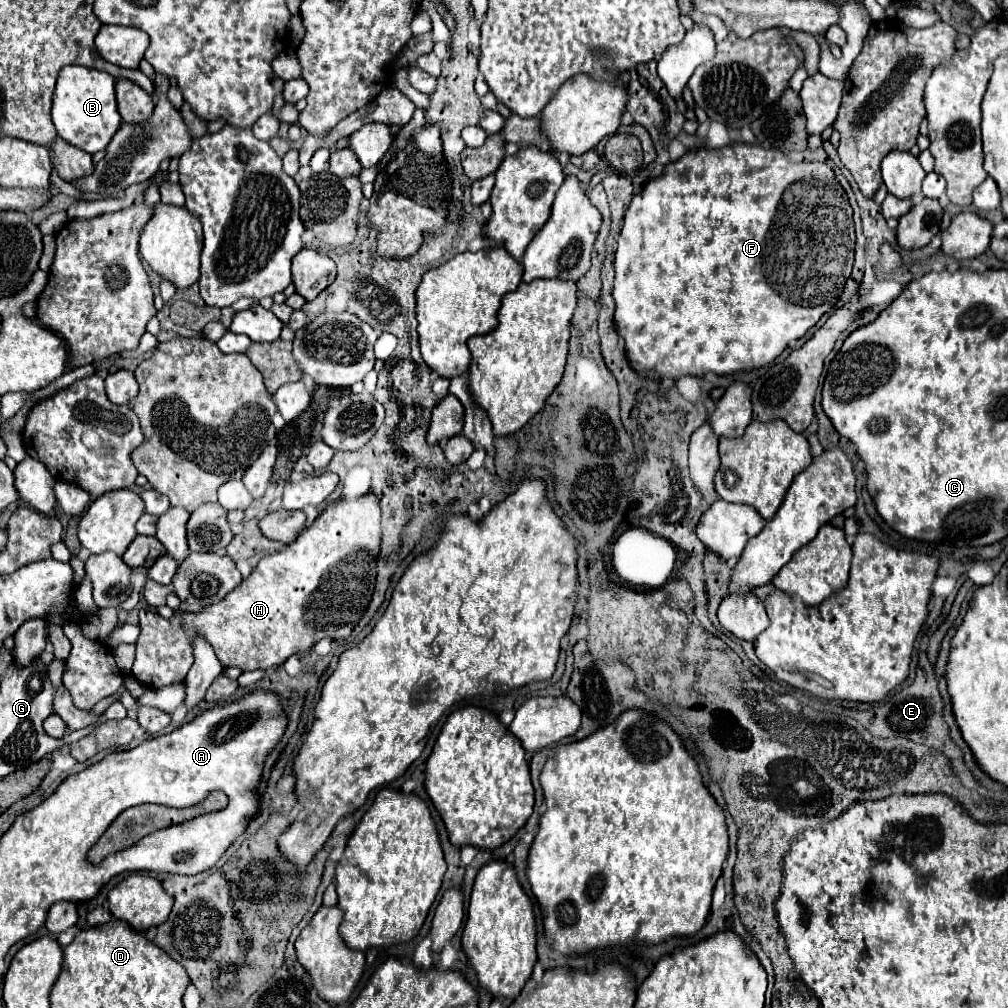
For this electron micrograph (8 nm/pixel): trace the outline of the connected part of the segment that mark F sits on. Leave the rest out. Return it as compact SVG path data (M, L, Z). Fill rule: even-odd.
M730 144L724 148L702 148L698 152L686 152L680 160L670 162L664 166L662 174L648 180L642 190L632 198L624 226L616 240L616 254L614 254L614 290L612 296L616 300L614 312L614 326L616 332L626 342L626 356L634 370L648 378L650 374L660 378L678 380L682 376L704 376L706 372L714 374L734 374L734 372L748 372L774 362L784 348L792 342L802 338L820 318L824 312L834 308L838 302L846 280L852 272L854 262L854 222L852 222L852 208L848 204L846 192L842 190L840 182L834 178L834 172L824 162L788 162L786 154L778 148L762 148L762 146L748 146L748 144ZM668 206L678 206L678 214L670 212Z

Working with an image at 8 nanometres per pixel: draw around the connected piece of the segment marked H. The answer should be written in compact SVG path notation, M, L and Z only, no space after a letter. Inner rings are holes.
M364 494L356 500L336 500L334 504L328 504L314 524L304 528L282 552L264 556L254 572L242 580L238 590L230 592L222 602L204 606L200 612L178 610L172 618L162 618L148 608L140 610L140 636L136 640L132 676L148 688L182 682L194 662L192 640L196 636L210 642L224 668L236 666L242 672L276 668L292 654L308 652L324 636L334 640L348 638L372 598L380 536L380 504L374 494Z

